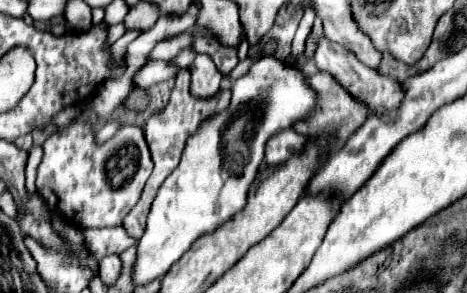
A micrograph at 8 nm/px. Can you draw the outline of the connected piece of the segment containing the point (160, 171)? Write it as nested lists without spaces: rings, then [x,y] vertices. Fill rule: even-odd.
[[[182,68],[176,76],[176,86],[172,90],[172,96],[170,96],[170,104],[162,110],[162,112],[156,112],[148,122],[146,122],[146,128],[144,128],[144,134],[146,134],[146,142],[148,142],[148,148],[150,148],[150,154],[152,154],[152,162],[154,162],[154,172],[150,176],[150,180],[146,182],[144,186],[144,192],[142,192],[142,198],[140,202],[132,208],[132,212],[124,218],[124,228],[126,232],[132,236],[132,238],[140,238],[140,234],[144,234],[144,226],[146,226],[146,216],[148,216],[148,210],[150,210],[150,204],[152,204],[152,198],[156,196],[156,190],[162,186],[164,178],[168,178],[168,174],[178,166],[180,162],[180,154],[184,150],[184,142],[188,138],[188,134],[192,134],[192,130],[196,130],[196,126],[208,116],[208,114],[216,114],[216,110],[224,110],[230,102],[230,92],[228,90],[218,90],[218,94],[210,96],[210,98],[198,98],[190,92],[190,70],[188,68]]]

